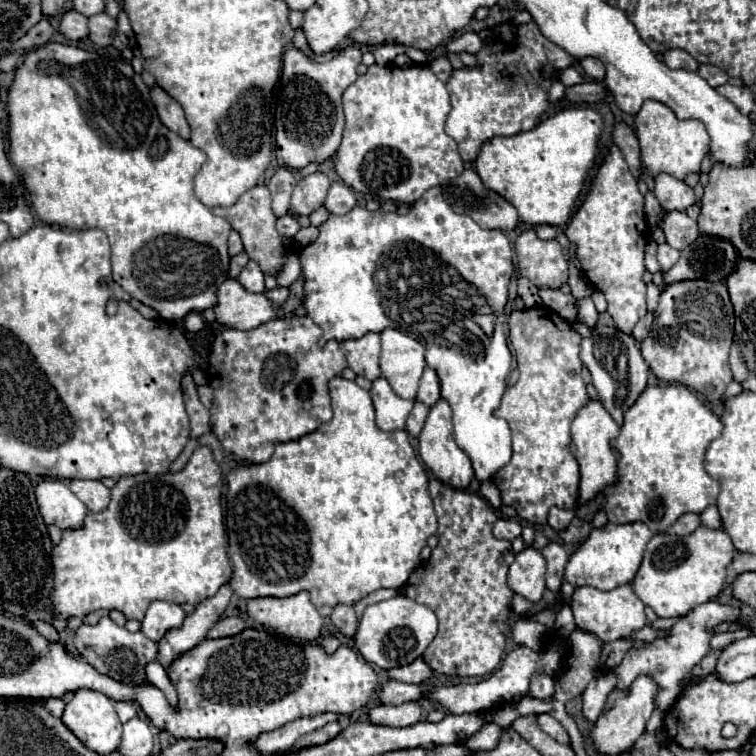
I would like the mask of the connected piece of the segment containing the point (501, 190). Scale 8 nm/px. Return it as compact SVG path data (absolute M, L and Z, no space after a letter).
M564 108L542 119L534 129L528 129L510 137L494 137L486 141L476 159L476 171L488 189L506 197L506 201L510 201L518 209L522 223L564 227L570 221L570 213L576 205L576 199L584 189L588 171L594 167L594 161L600 153L602 129L604 129L604 121L596 109Z

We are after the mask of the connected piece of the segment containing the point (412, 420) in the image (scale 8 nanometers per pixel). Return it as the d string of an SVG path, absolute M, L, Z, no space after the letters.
M414 401L414 409L410 411L408 421L406 421L406 431L408 431L410 435L418 437L420 429L424 427L424 421L426 421L426 417L428 417L428 411L430 411L430 409L428 409L426 405L422 405L420 401Z

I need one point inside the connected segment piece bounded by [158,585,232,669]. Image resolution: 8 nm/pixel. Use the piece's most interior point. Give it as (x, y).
(177, 641)

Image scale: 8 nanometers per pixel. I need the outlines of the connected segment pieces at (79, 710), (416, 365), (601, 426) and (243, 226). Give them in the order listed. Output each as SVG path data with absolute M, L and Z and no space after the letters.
M78 689L70 703L66 703L62 723L94 753L108 755L118 749L120 737L122 737L122 723L110 703L110 699L104 693L92 691L92 689Z
M384 329L380 333L380 339L382 375L390 381L396 395L404 399L414 399L418 391L418 381L426 367L424 347L416 339L396 329Z
M590 401L584 409L578 411L574 423L572 423L572 453L580 465L580 489L578 489L578 503L586 503L592 497L596 497L606 485L616 481L618 471L618 453L614 453L614 447L610 441L620 433L620 427L616 421L606 413L600 401Z
M256 185L254 189L246 191L232 207L214 207L214 213L224 217L232 225L232 229L240 233L244 251L252 261L260 265L264 273L278 275L282 271L288 255L288 239L276 231L276 215L272 211L272 199L266 185Z

